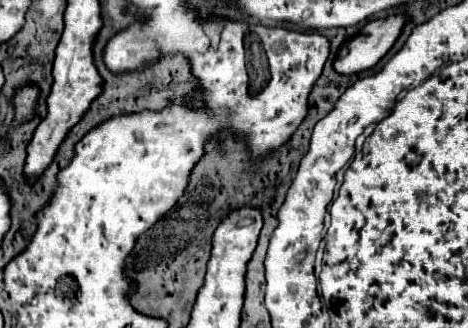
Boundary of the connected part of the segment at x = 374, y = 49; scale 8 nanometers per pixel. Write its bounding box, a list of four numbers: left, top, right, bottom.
[335,16,403,74]

